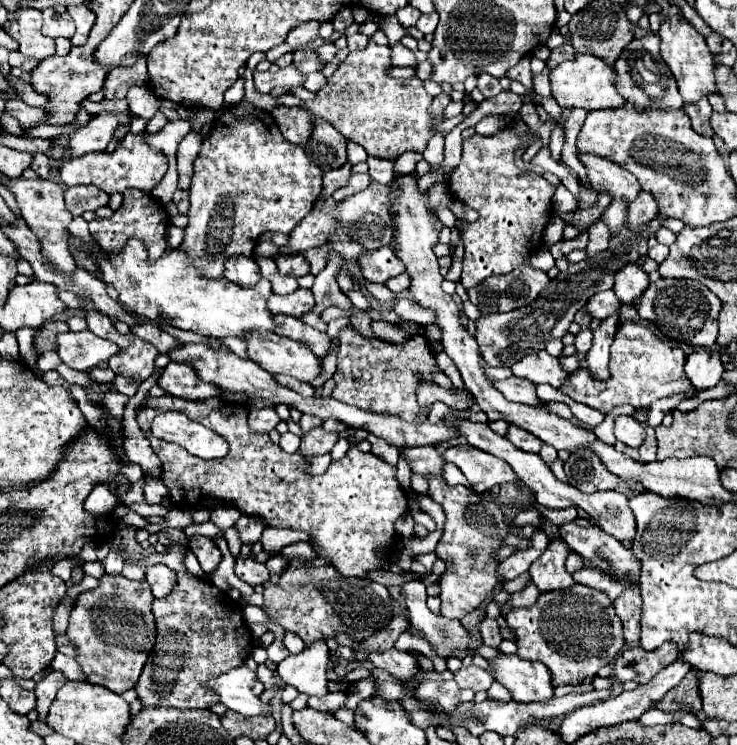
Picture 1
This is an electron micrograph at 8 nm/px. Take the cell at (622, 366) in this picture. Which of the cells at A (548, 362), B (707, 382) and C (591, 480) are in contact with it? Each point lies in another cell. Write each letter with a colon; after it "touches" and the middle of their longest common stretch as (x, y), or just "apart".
A: touches (565, 381)
B: touches (688, 378)
C: apart

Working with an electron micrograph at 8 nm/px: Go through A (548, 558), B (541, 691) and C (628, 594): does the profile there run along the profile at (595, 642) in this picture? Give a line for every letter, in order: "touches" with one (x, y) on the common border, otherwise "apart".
A: touches (558, 589)
B: touches (542, 664)
C: touches (612, 604)

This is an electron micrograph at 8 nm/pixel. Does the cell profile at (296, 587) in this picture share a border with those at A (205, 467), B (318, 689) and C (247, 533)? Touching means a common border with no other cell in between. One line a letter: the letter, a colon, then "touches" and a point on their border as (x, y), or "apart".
A: touches (346, 575)
B: touches (314, 641)
C: apart

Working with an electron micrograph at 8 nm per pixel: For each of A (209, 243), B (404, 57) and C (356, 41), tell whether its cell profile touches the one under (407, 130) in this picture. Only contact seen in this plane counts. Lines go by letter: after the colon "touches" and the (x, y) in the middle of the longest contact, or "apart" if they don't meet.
A: touches (282, 133)
B: touches (390, 55)
C: touches (360, 49)

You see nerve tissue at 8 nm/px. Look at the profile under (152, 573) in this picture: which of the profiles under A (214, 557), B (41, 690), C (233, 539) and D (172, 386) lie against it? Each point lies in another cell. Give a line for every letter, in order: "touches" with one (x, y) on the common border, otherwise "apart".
A: apart
B: apart
C: apart
D: apart

